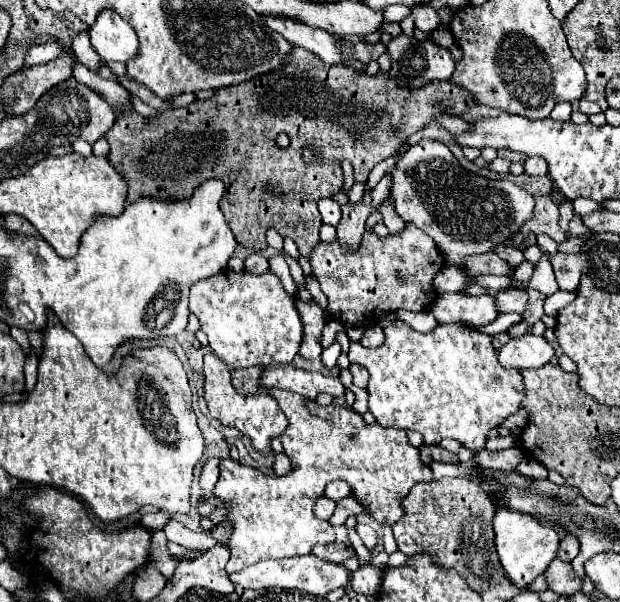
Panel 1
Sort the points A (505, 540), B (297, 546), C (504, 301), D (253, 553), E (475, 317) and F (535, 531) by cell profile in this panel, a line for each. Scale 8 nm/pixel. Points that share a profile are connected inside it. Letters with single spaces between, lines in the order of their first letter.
A F
B D
C
E

